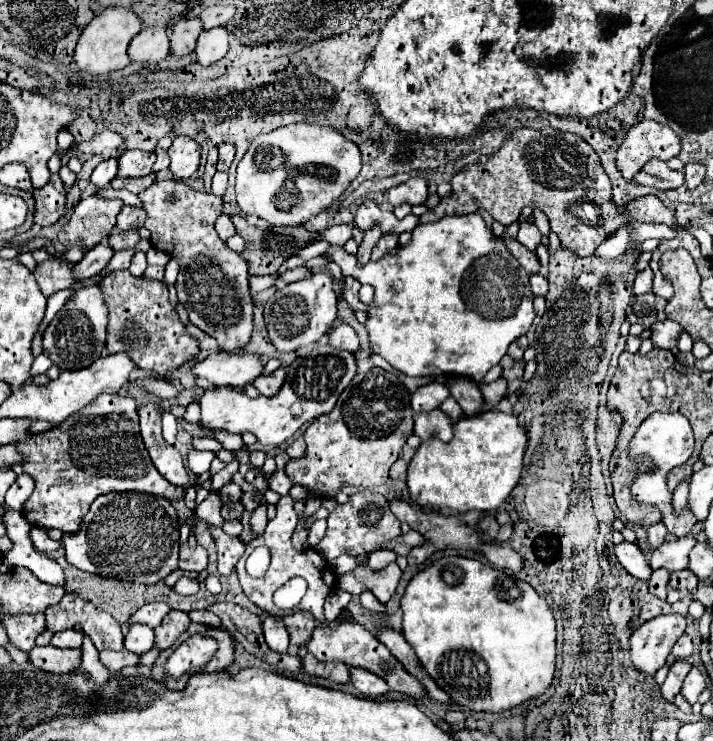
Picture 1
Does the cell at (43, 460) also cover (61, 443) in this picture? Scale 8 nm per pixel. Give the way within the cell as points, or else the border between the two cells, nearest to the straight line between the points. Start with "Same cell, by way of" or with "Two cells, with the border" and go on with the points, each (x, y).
Same cell, by way of (52, 451)

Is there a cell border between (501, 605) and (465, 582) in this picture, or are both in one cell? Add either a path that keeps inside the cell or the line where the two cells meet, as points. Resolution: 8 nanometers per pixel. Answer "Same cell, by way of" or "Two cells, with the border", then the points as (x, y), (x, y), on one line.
Same cell, by way of (482, 592)

